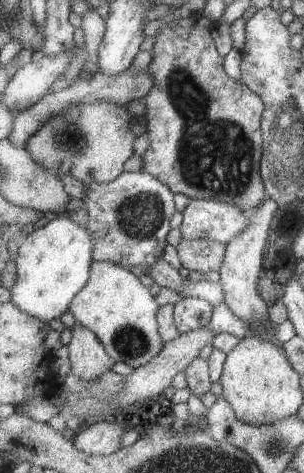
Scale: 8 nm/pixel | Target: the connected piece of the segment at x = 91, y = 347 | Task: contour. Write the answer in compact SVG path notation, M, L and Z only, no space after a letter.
M78 323L71 330L71 341L67 346L70 349L71 373L84 381L98 381L104 373L110 373L116 363L99 336Z

